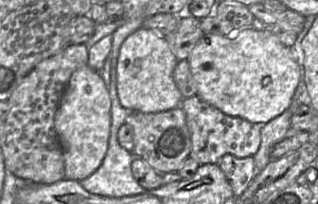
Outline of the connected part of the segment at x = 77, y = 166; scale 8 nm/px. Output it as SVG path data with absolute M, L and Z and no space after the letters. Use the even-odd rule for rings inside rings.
M84 65L71 75L54 118L63 150L65 179L81 181L92 175L106 155L111 130L111 99L100 72Z

